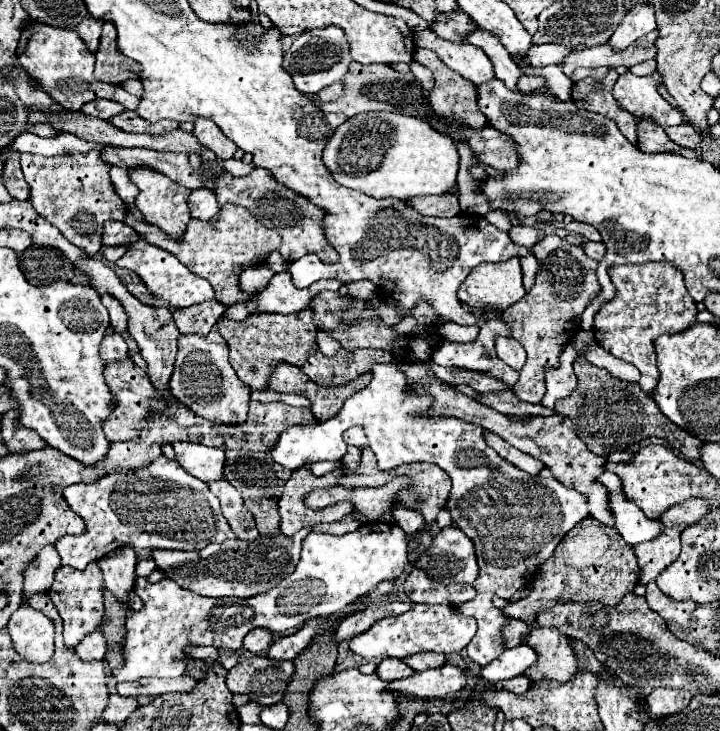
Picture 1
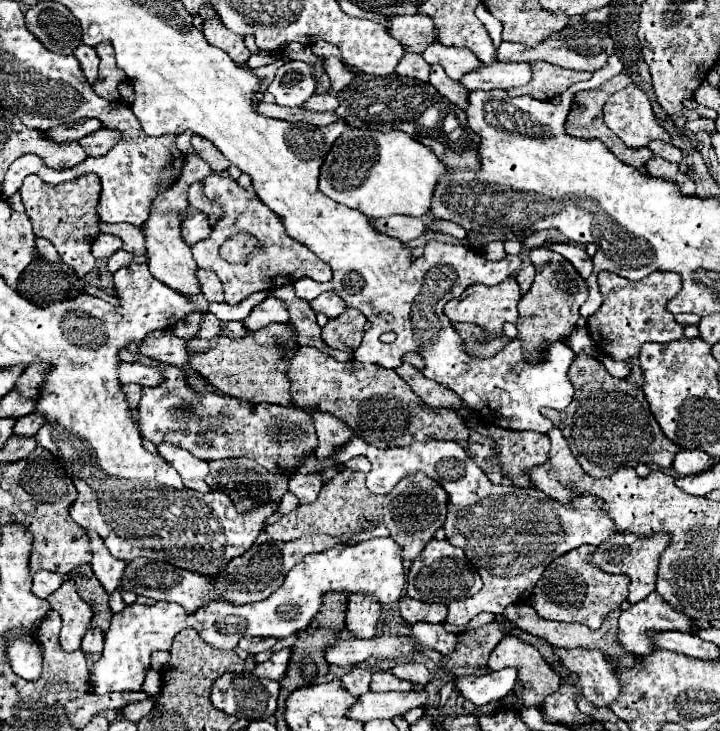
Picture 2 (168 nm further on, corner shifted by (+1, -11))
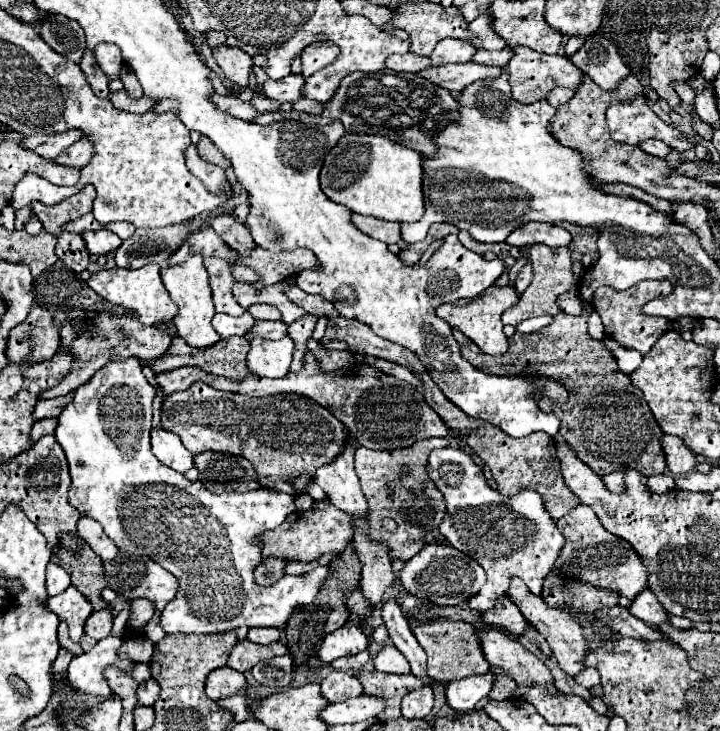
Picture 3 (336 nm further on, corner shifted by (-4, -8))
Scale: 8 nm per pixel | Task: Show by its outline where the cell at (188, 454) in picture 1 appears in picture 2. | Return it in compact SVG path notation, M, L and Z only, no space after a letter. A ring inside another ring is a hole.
M157 444L157 452L179 472L183 480L195 480L195 478L205 480L205 476L209 474L207 462L195 458L193 454L175 444Z

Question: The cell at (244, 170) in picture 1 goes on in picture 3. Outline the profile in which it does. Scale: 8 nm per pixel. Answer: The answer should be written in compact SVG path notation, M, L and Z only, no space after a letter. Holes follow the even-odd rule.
M194 255L192 259L184 261L184 263L164 267L160 273L162 273L162 281L164 281L172 301L180 309L176 319L174 319L178 335L184 337L186 343L192 345L192 347L208 347L208 345L220 341L220 335L214 331L214 327L210 323L216 309L214 309L214 303L212 303L212 289L210 289L210 281L208 281L208 271L202 265L202 257Z

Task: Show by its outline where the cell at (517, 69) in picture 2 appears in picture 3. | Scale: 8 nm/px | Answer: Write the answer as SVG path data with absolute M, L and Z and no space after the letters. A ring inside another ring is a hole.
M464 63L464 65L442 65L442 67L428 67L422 77L428 77L436 85L450 89L452 93L460 93L468 85L478 79L496 79L504 73L502 67L488 67L480 63Z

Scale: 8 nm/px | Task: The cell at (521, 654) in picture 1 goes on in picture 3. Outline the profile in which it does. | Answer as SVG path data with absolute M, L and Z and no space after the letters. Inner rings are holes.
M492 671L450 681L448 689L446 689L446 703L456 711L470 713L470 711L474 711L476 703L492 691L494 681L496 681L496 673L492 673Z

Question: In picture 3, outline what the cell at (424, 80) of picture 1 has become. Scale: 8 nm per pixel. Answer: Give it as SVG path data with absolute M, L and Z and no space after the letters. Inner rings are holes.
M404 53L404 55L392 55L386 59L386 67L396 73L420 73L430 67L430 57L416 55L416 53Z

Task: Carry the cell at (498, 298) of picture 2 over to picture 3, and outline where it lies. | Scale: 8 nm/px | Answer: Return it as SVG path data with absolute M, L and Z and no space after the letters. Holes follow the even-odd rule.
M492 285L488 287L482 295L474 297L474 299L468 299L468 301L458 301L458 303L444 303L438 307L438 317L446 319L454 329L460 329L464 335L468 335L468 339L472 339L484 353L488 355L500 355L500 353L506 353L508 349L508 339L502 331L502 321L500 321L500 315L508 309L508 307L514 307L518 303L518 293L512 285L504 285L504 287L498 287L498 285Z

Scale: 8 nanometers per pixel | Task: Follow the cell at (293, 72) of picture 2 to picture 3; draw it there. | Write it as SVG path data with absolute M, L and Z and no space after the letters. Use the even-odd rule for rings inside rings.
M290 73L278 81L268 79L264 83L264 93L270 99L276 99L280 103L294 103L302 97L302 89L304 89L304 77L298 73Z

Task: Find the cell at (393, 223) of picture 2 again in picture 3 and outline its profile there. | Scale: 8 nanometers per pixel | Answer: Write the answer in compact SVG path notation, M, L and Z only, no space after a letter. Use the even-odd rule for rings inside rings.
M354 215L352 217L354 225L368 233L374 239L380 239L384 243L400 243L400 223L392 223L392 221L384 221L378 217L364 217L364 215Z

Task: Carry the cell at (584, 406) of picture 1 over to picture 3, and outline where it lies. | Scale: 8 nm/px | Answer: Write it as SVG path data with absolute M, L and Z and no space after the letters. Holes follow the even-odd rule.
M560 313L554 321L538 333L516 331L508 339L508 351L500 357L486 355L480 351L464 333L454 329L454 337L460 343L462 357L474 367L492 373L508 375L532 369L532 373L544 373L546 377L556 377L564 381L570 391L566 403L554 403L540 399L540 409L554 413L560 419L560 435L572 445L576 455L592 467L598 475L608 475L614 471L636 469L642 475L664 473L666 457L662 451L662 431L648 409L644 393L632 385L630 377L624 375L612 353L602 341L594 341L588 335L588 317L582 313L578 317Z

